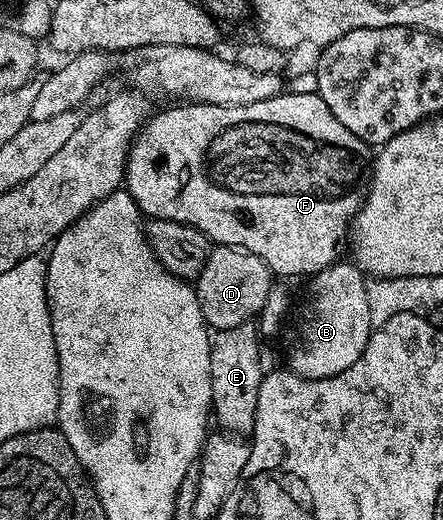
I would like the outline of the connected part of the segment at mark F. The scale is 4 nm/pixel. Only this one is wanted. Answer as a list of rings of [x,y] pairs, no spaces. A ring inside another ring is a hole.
[[[283,91],[277,97],[264,99],[260,103],[248,103],[247,105],[208,105],[205,103],[178,103],[175,109],[166,109],[149,118],[141,126],[140,132],[133,138],[130,146],[130,154],[126,157],[126,176],[124,178],[125,192],[135,201],[139,209],[147,218],[160,221],[175,221],[181,225],[187,225],[193,229],[199,229],[206,236],[207,242],[214,245],[233,245],[235,249],[246,249],[252,255],[256,255],[268,266],[271,274],[282,277],[302,277],[318,273],[321,269],[339,260],[338,240],[343,240],[344,233],[337,227],[341,221],[349,222],[355,216],[359,208],[359,198],[349,197],[354,184],[362,177],[362,164],[367,164],[368,146],[332,111],[328,111],[328,103],[317,93],[312,95],[296,95],[289,91]]]

